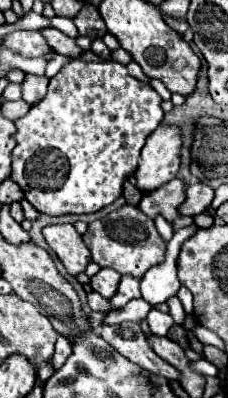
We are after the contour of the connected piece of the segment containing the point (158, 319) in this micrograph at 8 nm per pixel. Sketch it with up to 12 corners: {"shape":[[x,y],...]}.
{"shape":[[151,309],[147,315],[153,335],[167,335],[173,319],[169,313]]}

